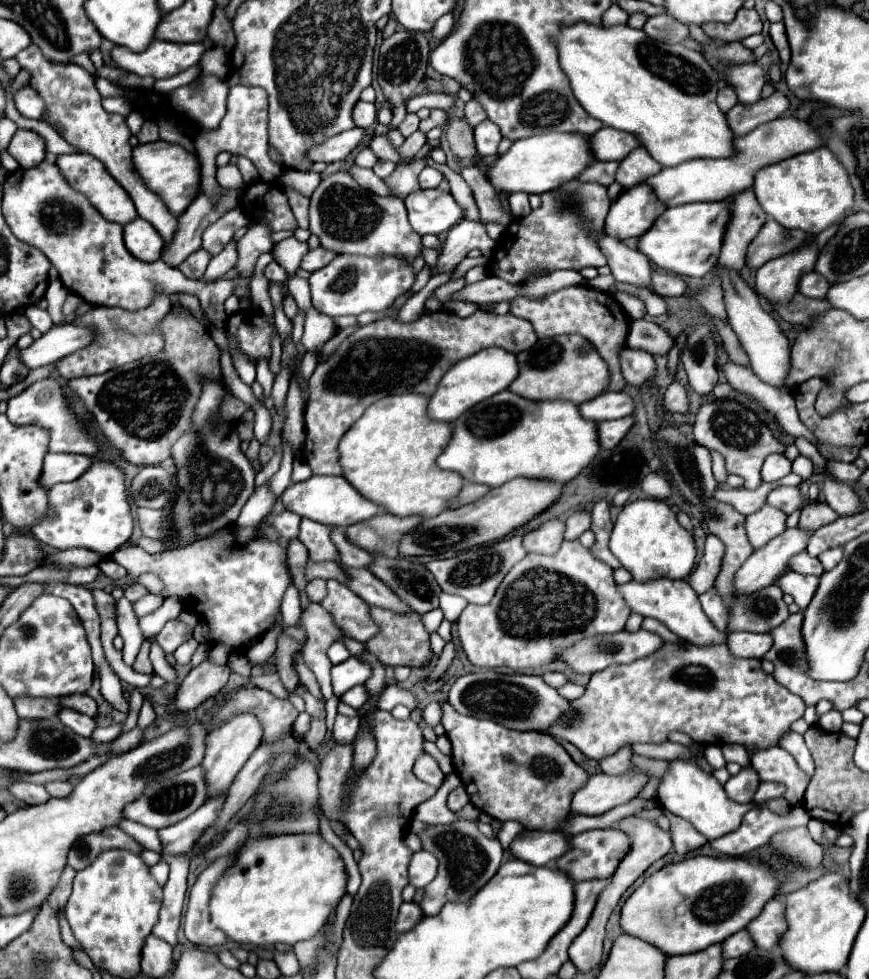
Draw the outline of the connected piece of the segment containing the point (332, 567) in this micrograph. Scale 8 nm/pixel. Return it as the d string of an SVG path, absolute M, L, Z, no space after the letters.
M311 558L305 564L305 578L307 578L307 582L309 580L315 580L315 578L323 578L323 580L335 578L339 582L345 582L347 580L347 576L343 574L343 570L341 570L339 564L329 562L329 560L327 562L313 562Z

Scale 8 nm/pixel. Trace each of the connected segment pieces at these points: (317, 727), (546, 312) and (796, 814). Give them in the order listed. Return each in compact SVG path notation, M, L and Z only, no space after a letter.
M313 718L313 720L311 720L311 728L309 728L309 732L305 734L305 742L309 744L311 750L315 750L315 748L319 748L319 746L323 744L323 740L325 740L325 732L327 732L325 722Z
M569 286L559 292L553 292L541 300L529 300L529 298L515 298L511 300L511 314L517 318L523 318L531 322L535 334L539 340L553 338L561 334L579 334L587 338L591 344L595 344L597 352L607 360L611 368L611 388L609 390L623 390L625 382L619 372L619 350L625 346L627 334L629 334L629 316L623 312L623 308L615 302L611 294L591 290L587 286Z
M757 806L743 816L743 822L735 832L711 840L711 846L723 856L737 858L749 854L759 846L765 846L775 834L789 828L807 826L807 822L809 816L803 806L793 806L787 814L775 814L765 806Z

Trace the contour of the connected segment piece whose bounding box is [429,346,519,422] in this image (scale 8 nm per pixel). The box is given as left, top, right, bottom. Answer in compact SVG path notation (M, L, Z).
M495 346L479 350L477 354L455 364L443 376L437 392L429 400L429 416L433 416L433 420L441 420L441 422L455 422L463 412L467 412L475 404L507 390L509 384L517 376L519 376L519 364L517 364L515 354L511 354L503 348L495 348Z

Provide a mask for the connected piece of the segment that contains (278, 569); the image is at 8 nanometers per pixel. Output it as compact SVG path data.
M293 512L273 516L271 524L281 534L279 542L269 542L259 526L225 528L211 538L159 554L147 554L139 546L117 550L113 560L125 566L133 576L141 576L143 572L159 574L165 582L165 596L179 596L185 608L195 610L211 626L215 642L221 642L221 638L235 638L235 648L247 648L259 642L275 622L275 614L289 586L289 574L285 570L287 542L297 538L299 522L301 516Z

